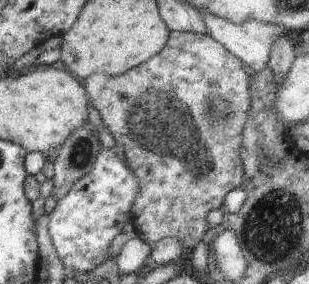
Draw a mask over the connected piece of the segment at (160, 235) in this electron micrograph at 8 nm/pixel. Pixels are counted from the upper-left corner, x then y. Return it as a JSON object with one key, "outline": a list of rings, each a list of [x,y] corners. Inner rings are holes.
{"outline":[[[173,31],[168,48],[165,48],[164,52],[157,54],[146,64],[127,72],[125,75],[112,76],[103,74],[103,72],[95,72],[93,76],[87,78],[85,85],[92,104],[100,111],[102,120],[109,126],[109,130],[115,136],[116,141],[125,148],[129,165],[141,180],[141,190],[139,190],[139,198],[137,198],[135,208],[133,208],[133,217],[139,232],[145,235],[149,244],[161,242],[169,236],[179,238],[185,247],[181,258],[188,257],[189,252],[193,250],[193,246],[201,240],[203,232],[207,230],[207,214],[215,208],[219,209],[223,198],[227,196],[227,192],[240,188],[241,184],[244,183],[244,161],[239,158],[239,146],[241,146],[241,132],[244,132],[243,124],[245,124],[249,104],[251,104],[249,78],[250,76],[243,70],[243,64],[241,64],[239,58],[219,42],[213,40],[213,37],[184,31]]]}

